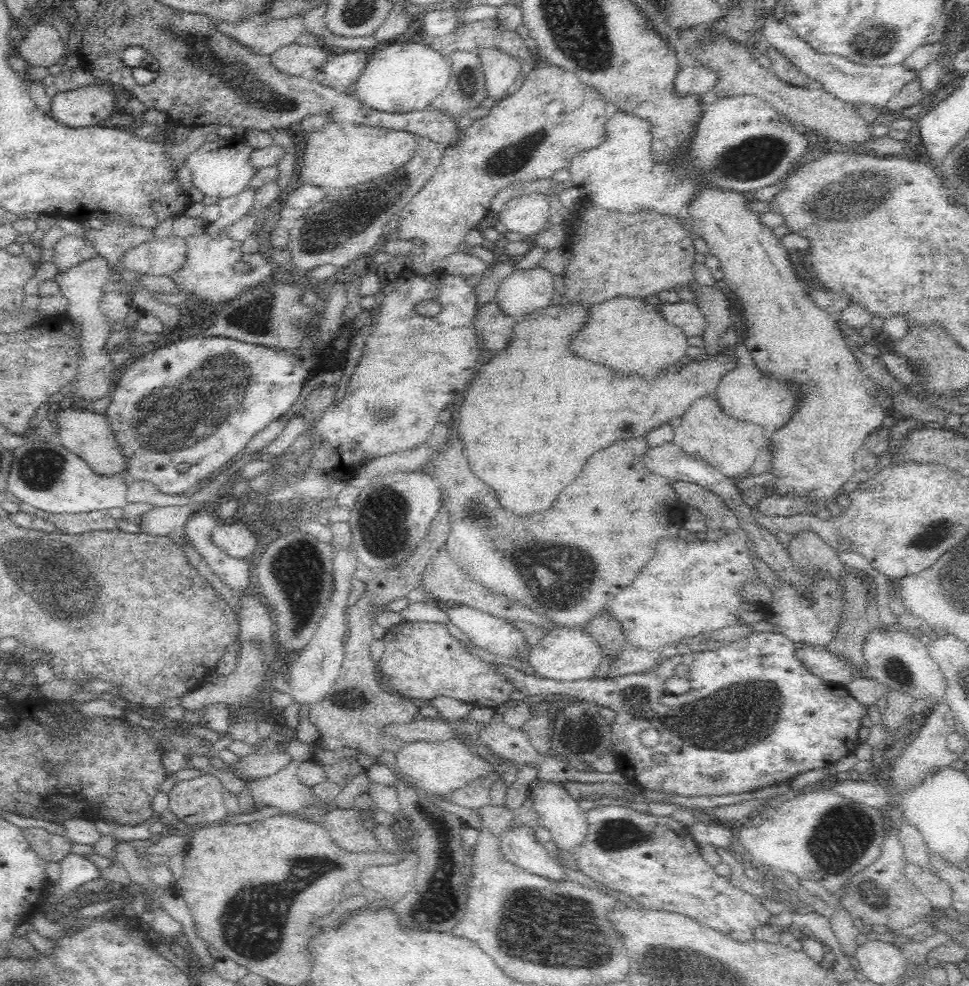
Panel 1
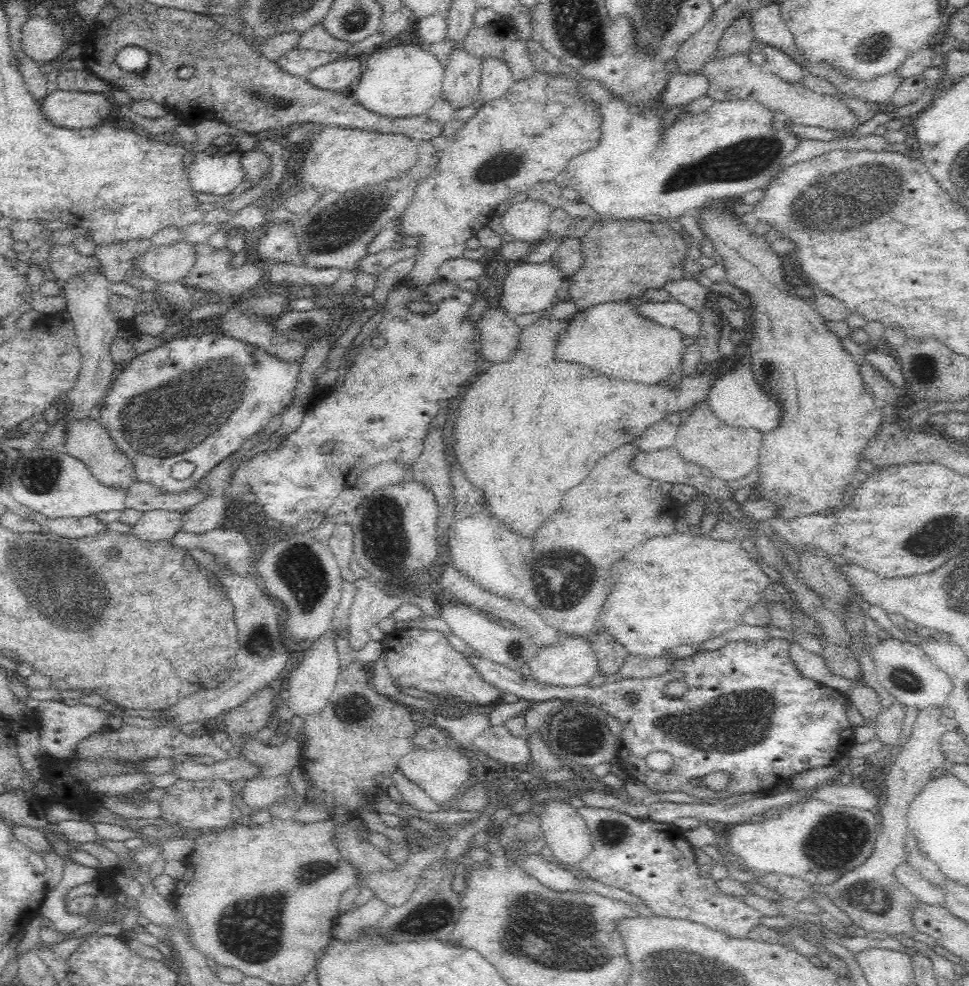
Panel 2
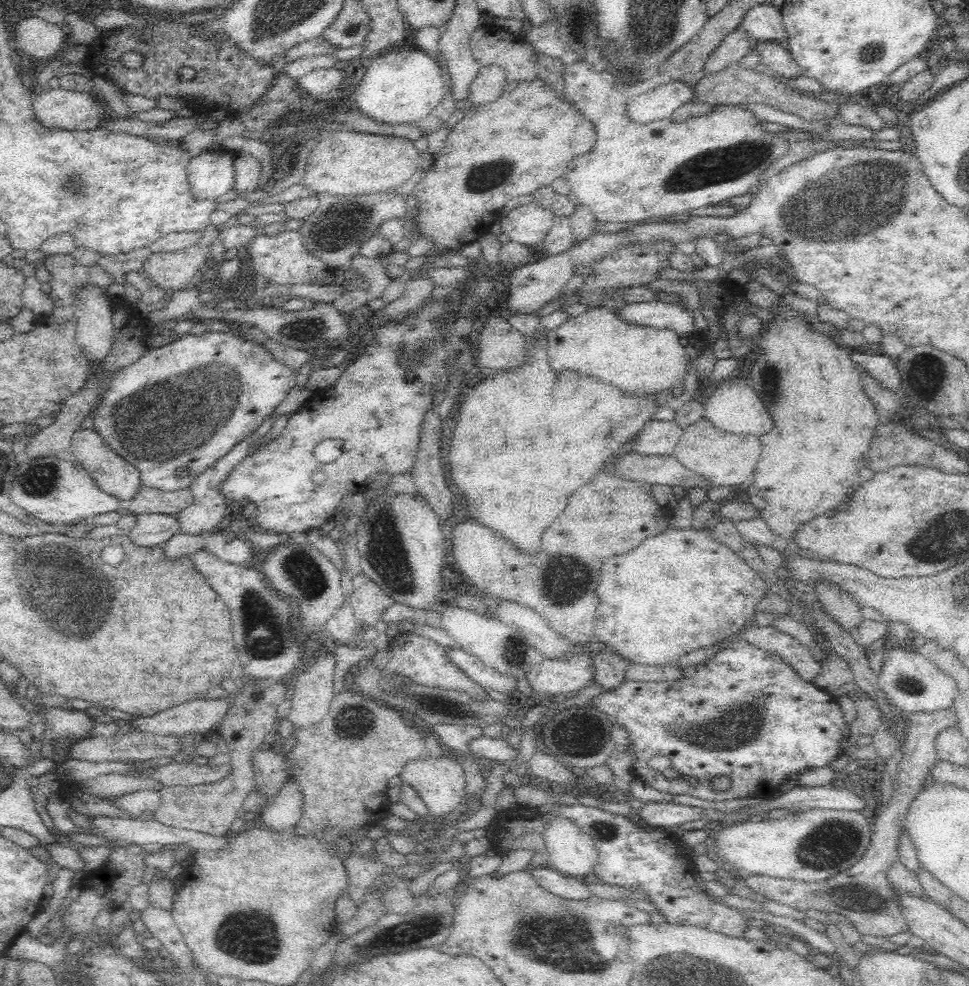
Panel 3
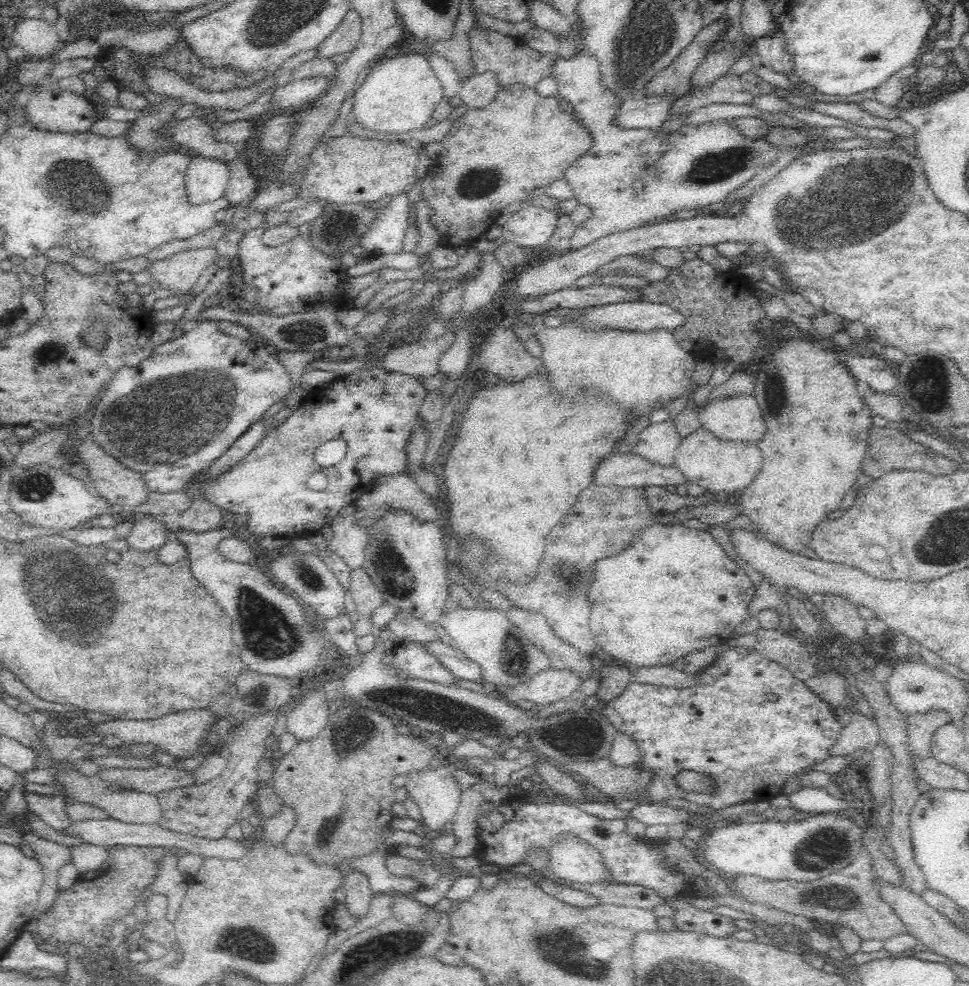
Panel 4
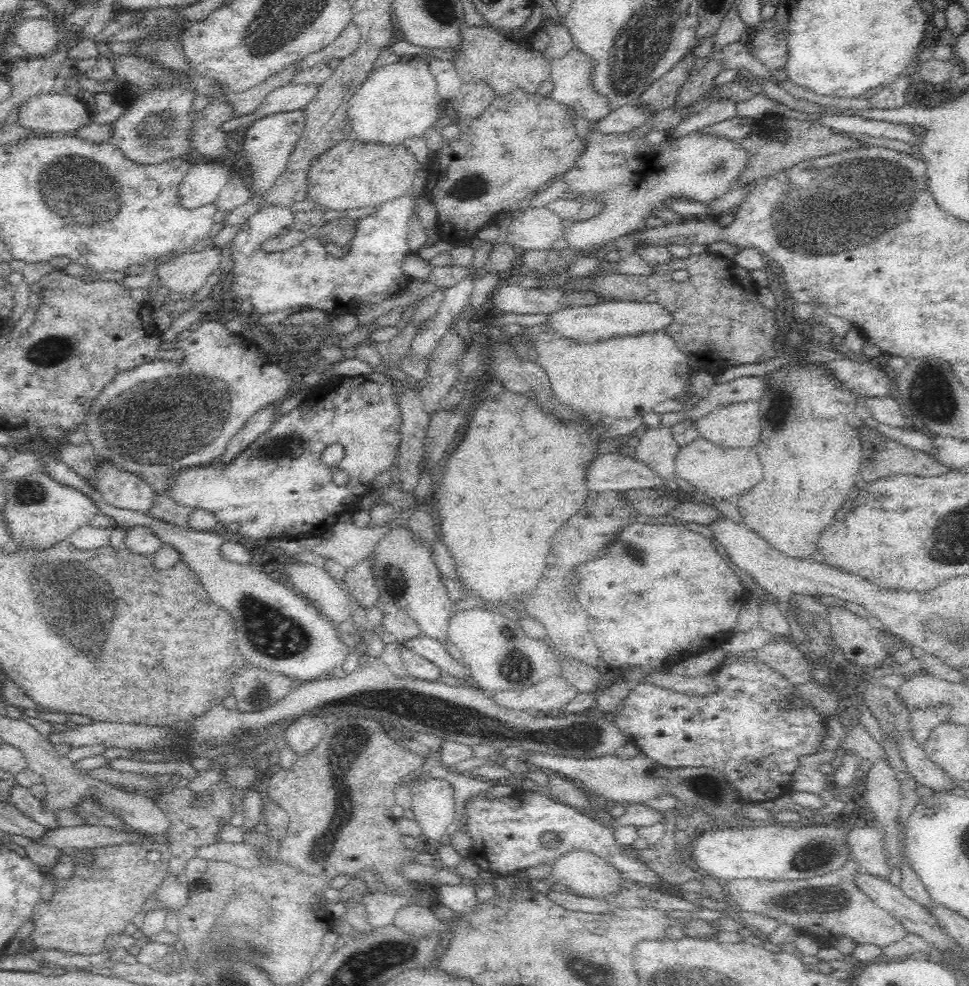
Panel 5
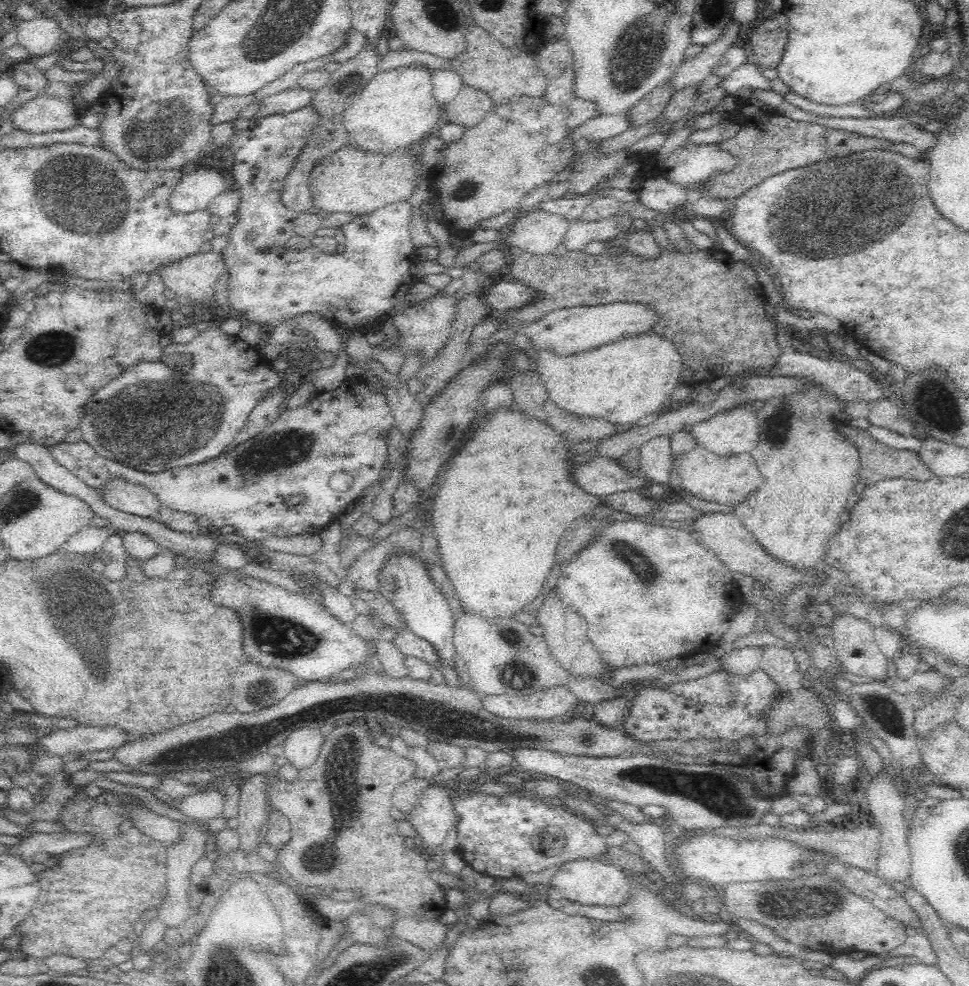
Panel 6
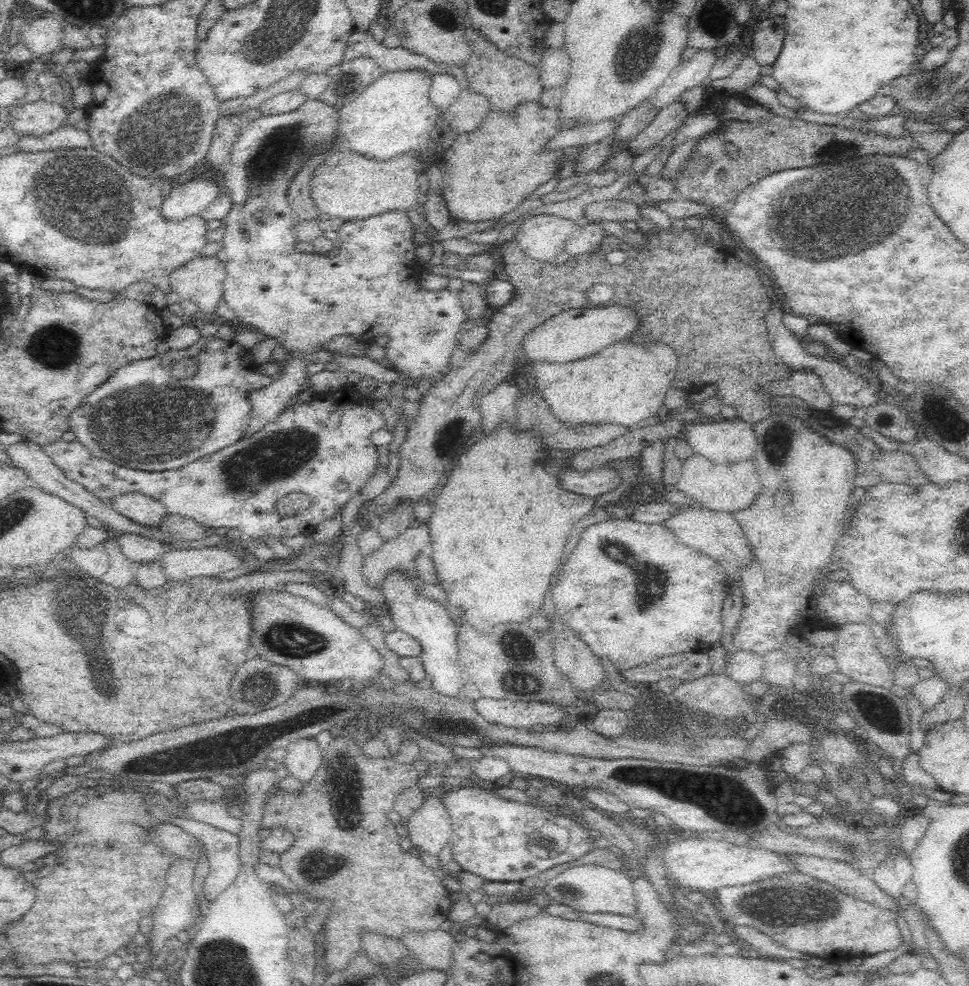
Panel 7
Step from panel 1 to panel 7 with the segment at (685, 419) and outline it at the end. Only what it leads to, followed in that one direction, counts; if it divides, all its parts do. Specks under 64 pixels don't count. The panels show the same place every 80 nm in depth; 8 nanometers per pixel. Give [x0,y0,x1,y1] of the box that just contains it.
[671,453,762,514]

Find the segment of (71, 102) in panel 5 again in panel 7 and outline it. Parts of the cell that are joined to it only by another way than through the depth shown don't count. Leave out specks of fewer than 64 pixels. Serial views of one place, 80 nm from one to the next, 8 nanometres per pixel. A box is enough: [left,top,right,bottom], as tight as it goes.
[9,99,70,137]

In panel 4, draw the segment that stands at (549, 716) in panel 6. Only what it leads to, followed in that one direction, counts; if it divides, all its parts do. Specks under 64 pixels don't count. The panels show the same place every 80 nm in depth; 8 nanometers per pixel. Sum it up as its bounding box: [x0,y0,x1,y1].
[496,668,581,707]

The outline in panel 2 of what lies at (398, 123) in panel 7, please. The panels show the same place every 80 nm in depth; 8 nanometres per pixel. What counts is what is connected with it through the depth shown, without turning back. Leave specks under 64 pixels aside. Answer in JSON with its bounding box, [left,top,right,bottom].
[349,42,445,118]

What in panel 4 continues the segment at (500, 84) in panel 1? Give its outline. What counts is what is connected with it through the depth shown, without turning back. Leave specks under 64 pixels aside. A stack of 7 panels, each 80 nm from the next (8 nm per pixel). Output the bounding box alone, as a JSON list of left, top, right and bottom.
[456,73,499,109]

